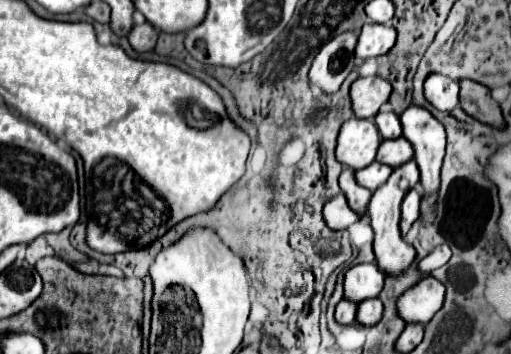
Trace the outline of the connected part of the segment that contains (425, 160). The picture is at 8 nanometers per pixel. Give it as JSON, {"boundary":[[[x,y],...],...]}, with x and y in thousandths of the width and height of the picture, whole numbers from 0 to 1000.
{"boundary":[[[814,302],[795,308],[787,319],[787,331],[783,331],[783,347],[787,347],[787,381],[810,415],[810,455],[818,460],[818,477],[822,477],[822,523],[830,534],[826,596],[830,596],[830,619],[841,624],[841,585],[853,568],[853,540],[857,540],[857,523],[861,523],[861,466],[865,466],[865,449],[869,449],[873,370],[869,370],[869,353],[845,331],[845,319],[838,319],[834,308],[814,308]]]}

